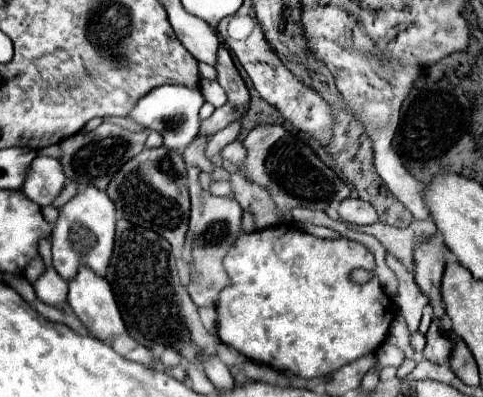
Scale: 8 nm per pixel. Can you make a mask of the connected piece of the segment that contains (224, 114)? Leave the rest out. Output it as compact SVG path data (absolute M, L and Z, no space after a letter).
M230 103L222 105L220 109L216 109L208 119L202 121L202 127L200 127L200 135L214 135L216 131L228 127L234 119L240 119L244 113L248 111L248 105L242 107L242 111L234 111L234 107L230 107Z

